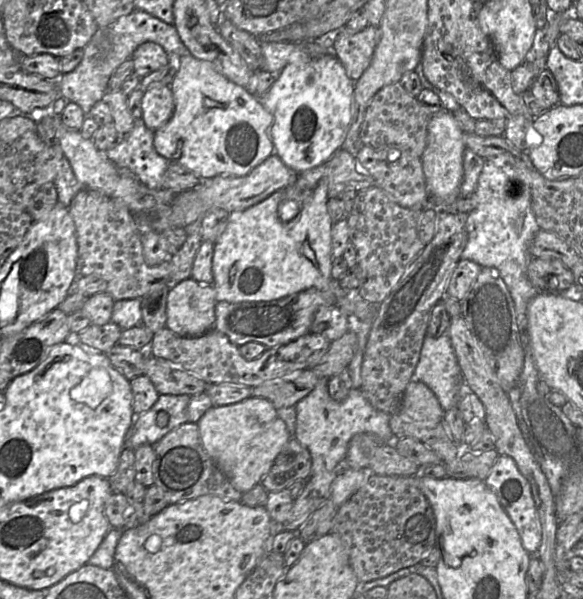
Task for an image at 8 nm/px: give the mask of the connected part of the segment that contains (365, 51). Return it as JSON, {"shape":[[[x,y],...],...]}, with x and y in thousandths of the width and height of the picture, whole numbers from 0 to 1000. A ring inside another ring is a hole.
{"shape":[[[635,40],[614,55],[581,50],[576,57],[569,73],[573,92],[587,104],[607,137],[635,109],[650,65],[650,47]]]}

